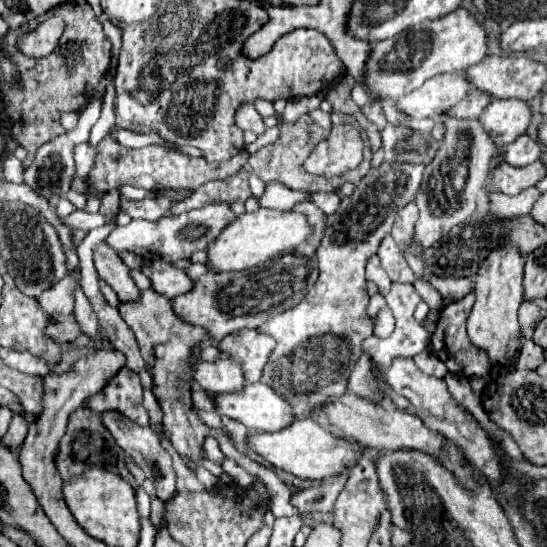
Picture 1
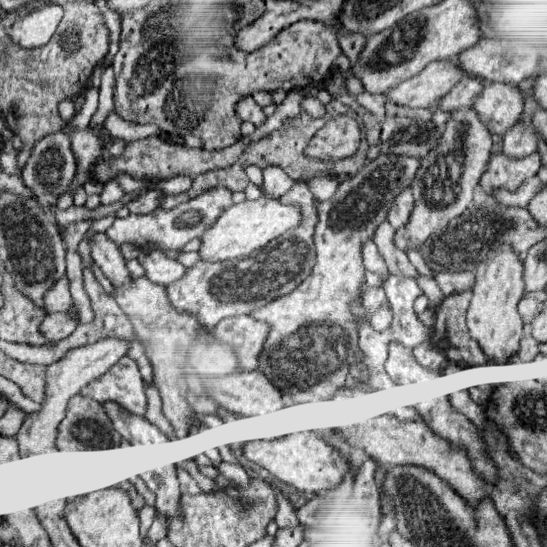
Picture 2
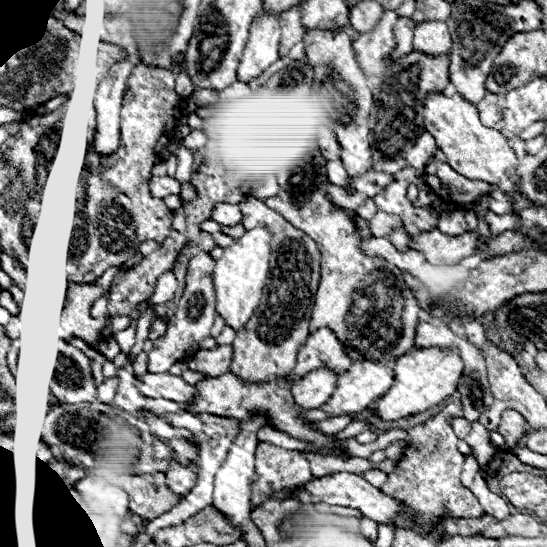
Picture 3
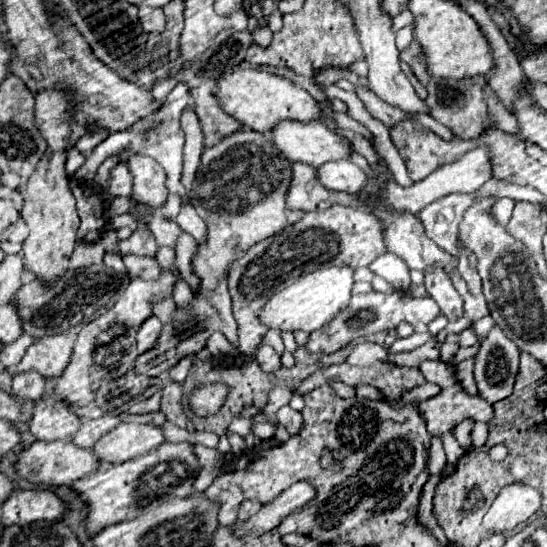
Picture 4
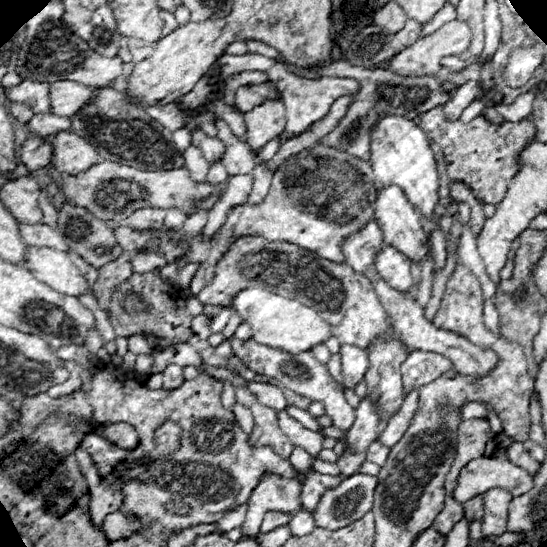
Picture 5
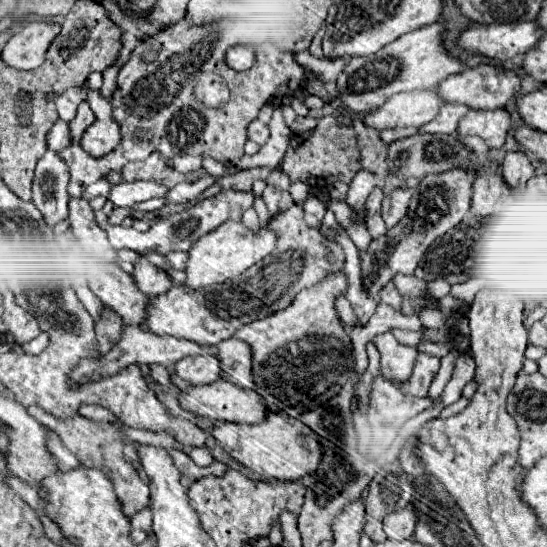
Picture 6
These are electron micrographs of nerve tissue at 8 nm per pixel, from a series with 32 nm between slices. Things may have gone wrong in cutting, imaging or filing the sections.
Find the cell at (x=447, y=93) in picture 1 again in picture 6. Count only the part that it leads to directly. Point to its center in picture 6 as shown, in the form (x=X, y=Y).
(x=417, y=108)

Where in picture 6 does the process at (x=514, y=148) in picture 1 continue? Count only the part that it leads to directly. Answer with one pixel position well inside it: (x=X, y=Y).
(x=517, y=169)

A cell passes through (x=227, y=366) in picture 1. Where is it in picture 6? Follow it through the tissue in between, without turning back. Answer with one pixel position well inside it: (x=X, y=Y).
(x=198, y=371)

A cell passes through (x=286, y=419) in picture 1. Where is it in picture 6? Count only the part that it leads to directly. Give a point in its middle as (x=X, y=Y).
(x=224, y=401)

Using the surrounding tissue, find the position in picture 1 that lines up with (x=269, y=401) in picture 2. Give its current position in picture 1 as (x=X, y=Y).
(x=271, y=413)

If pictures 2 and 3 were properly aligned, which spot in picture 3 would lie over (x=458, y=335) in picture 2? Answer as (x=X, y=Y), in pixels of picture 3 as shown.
(x=459, y=187)

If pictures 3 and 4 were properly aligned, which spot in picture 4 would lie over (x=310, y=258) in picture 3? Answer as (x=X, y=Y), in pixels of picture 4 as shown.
(x=244, y=266)

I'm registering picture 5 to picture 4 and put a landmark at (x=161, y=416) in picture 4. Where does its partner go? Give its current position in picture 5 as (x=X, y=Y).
(x=92, y=278)

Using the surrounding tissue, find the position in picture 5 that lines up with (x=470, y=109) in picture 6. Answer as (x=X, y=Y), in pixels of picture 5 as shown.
(x=22, y=225)

